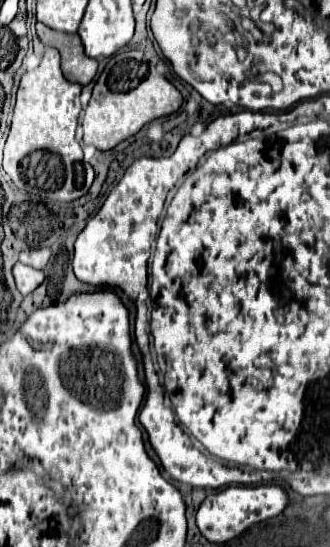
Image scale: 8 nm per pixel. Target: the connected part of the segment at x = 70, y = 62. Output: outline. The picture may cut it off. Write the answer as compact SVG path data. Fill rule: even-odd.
M36 23L38 37L44 45L56 47L62 55L62 73L68 77L68 81L78 83L78 85L88 85L96 71L98 71L98 61L90 59L84 53L84 45L80 41L80 35L70 35L70 33L60 33L50 27L44 27L42 23Z

